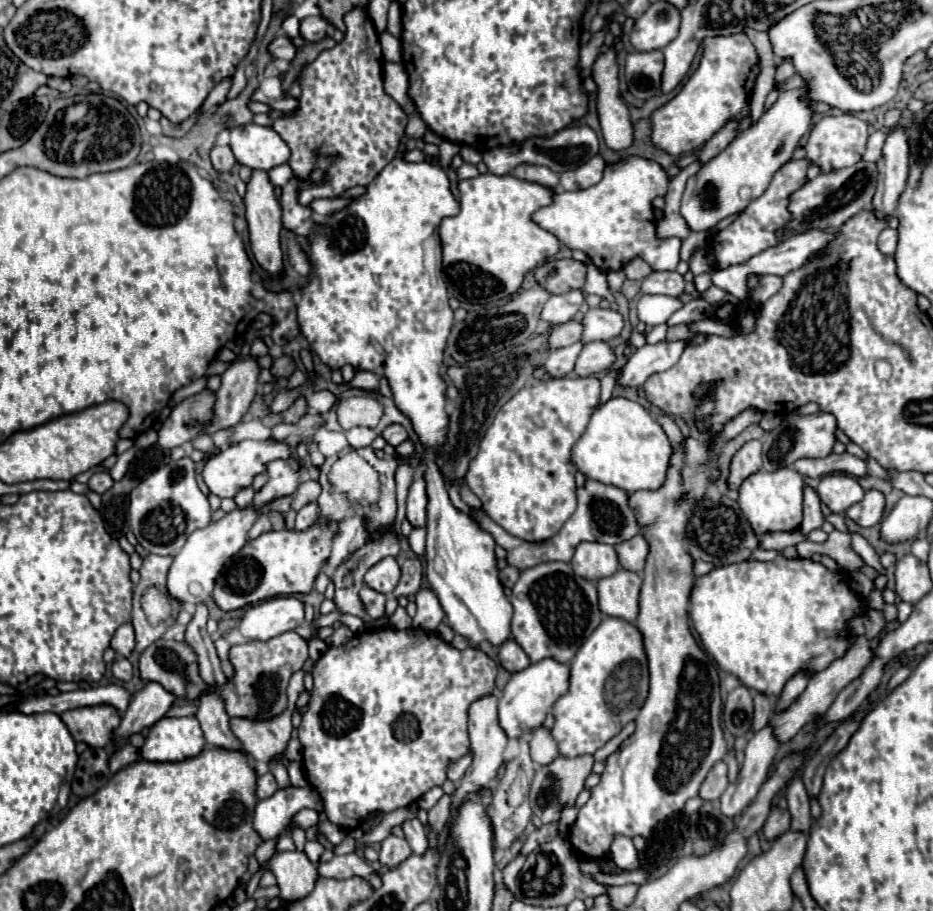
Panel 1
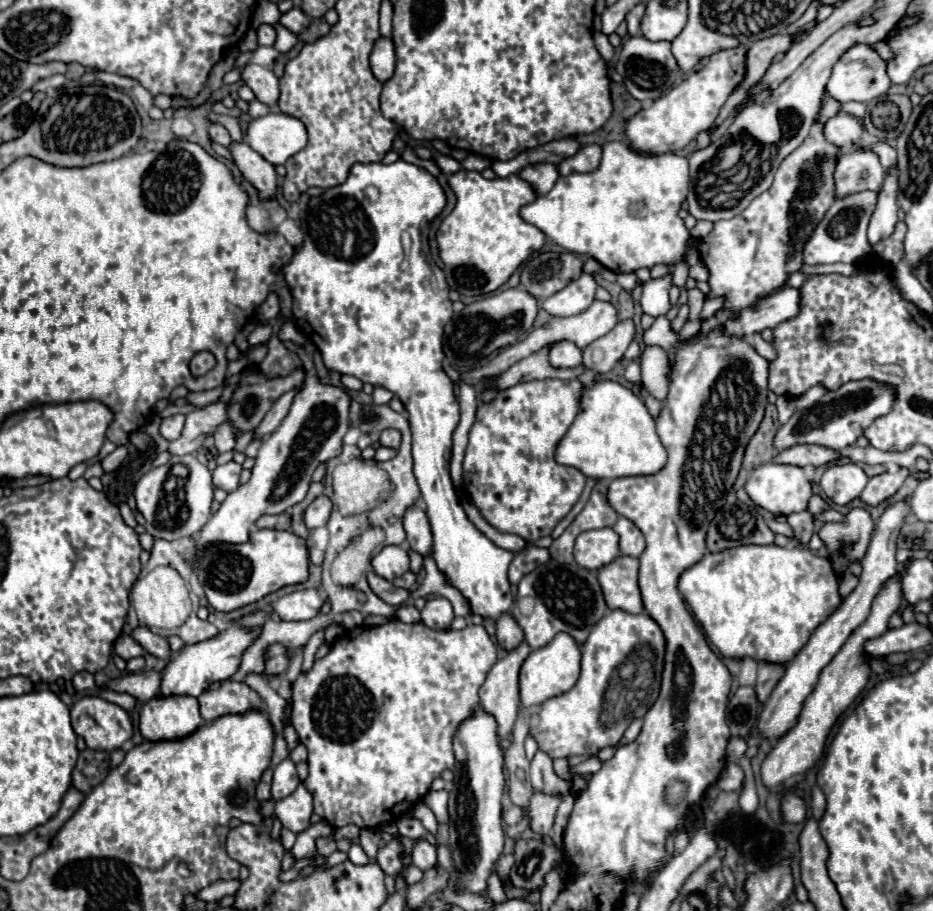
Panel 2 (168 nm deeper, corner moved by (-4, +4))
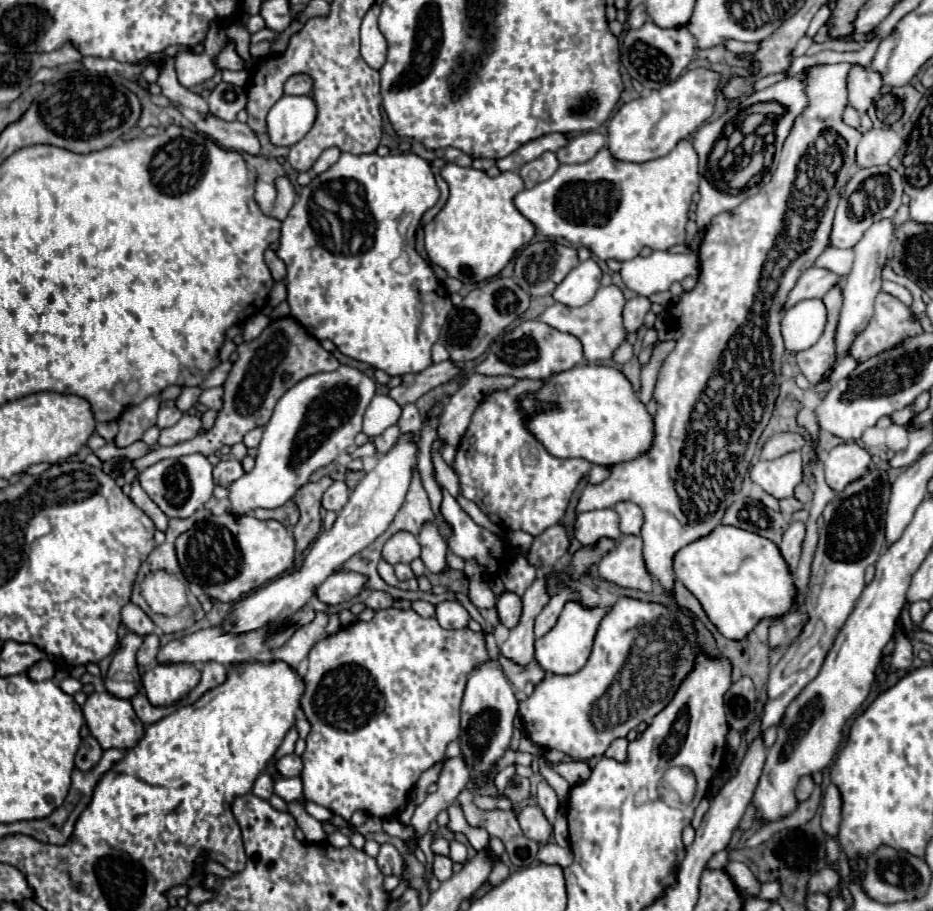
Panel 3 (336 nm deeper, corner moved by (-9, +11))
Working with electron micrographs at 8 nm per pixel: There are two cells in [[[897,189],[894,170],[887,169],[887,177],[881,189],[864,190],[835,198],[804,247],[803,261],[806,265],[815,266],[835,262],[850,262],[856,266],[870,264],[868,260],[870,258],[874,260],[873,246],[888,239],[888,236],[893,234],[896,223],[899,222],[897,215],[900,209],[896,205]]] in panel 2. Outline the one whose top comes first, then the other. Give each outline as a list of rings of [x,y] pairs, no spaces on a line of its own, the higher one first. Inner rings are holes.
[[[887,169],[887,177],[885,177],[884,185],[881,186],[877,206],[868,223],[867,237],[870,246],[888,239],[888,236],[893,234],[896,223],[899,222],[897,215],[900,209],[896,205],[897,189],[894,170]]]
[[[880,189],[855,192],[849,196],[835,198],[832,206],[826,212],[824,218],[816,226],[812,237],[808,239],[803,251],[803,261],[806,265],[815,266],[834,264],[835,262],[850,262],[852,264],[870,264],[870,258],[874,255],[870,243],[868,243],[867,228],[871,216],[875,211],[880,195]]]

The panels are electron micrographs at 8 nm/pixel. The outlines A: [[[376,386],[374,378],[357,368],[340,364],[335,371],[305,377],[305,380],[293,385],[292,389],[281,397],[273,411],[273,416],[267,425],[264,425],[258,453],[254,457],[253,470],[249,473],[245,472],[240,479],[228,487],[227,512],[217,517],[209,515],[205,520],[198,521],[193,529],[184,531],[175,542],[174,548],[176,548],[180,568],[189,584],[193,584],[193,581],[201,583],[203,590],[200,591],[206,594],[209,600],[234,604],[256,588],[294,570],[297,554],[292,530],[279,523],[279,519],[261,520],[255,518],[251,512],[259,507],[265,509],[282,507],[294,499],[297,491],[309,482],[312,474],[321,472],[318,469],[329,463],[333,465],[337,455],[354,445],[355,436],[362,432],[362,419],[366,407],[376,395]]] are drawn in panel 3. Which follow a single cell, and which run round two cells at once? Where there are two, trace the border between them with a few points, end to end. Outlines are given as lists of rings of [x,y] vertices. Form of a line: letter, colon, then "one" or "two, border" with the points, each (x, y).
A: two, border (227, 512), (235, 519), (245, 513), (250, 513)

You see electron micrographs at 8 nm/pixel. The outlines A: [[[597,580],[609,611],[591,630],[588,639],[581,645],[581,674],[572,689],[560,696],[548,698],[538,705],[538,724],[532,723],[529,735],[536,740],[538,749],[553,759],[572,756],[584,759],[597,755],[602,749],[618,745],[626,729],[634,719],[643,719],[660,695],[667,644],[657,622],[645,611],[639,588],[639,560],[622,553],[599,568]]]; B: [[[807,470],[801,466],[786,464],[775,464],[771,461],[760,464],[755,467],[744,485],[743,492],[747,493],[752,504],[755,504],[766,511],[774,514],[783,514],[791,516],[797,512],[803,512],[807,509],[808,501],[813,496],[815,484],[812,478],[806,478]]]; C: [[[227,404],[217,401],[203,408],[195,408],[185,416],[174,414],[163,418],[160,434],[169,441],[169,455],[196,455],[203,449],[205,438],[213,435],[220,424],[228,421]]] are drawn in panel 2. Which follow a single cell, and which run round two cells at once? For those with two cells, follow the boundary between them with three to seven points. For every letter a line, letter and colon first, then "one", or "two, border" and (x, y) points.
A: two, border (609, 609), (619, 608), (632, 613), (645, 611)
B: one
C: two, border (185, 416), (180, 434), (175, 439), (169, 441)

